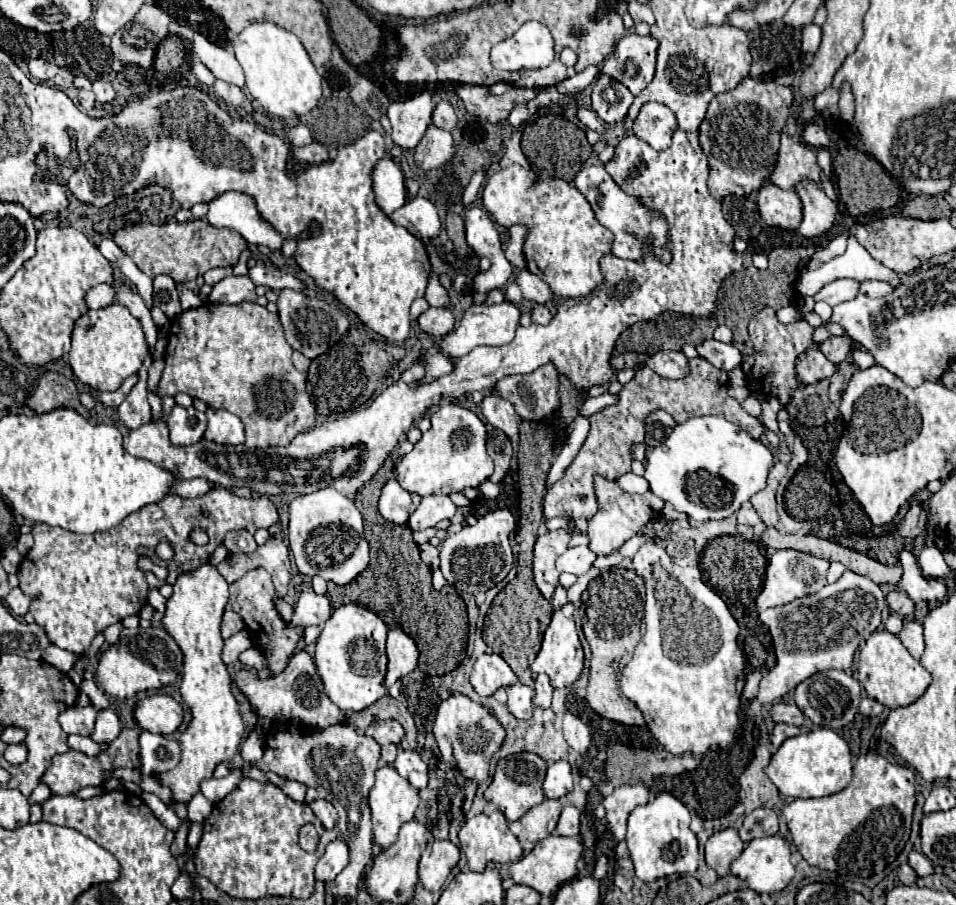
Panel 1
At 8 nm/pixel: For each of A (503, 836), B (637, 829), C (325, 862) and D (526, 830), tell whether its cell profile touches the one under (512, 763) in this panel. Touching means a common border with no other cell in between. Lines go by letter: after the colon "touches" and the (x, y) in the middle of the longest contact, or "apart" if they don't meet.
A: touches (503, 814)
B: apart
C: apart
D: touches (527, 811)

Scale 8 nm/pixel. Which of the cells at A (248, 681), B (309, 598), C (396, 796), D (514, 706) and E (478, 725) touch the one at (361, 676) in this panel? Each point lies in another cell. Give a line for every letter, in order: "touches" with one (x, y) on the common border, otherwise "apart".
A: touches (324, 688)
B: touches (328, 618)
C: apart
D: apart
E: apart

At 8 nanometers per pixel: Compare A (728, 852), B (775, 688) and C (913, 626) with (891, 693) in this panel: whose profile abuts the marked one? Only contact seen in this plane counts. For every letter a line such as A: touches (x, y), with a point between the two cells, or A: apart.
A: apart
B: touches (866, 636)
C: touches (906, 648)

